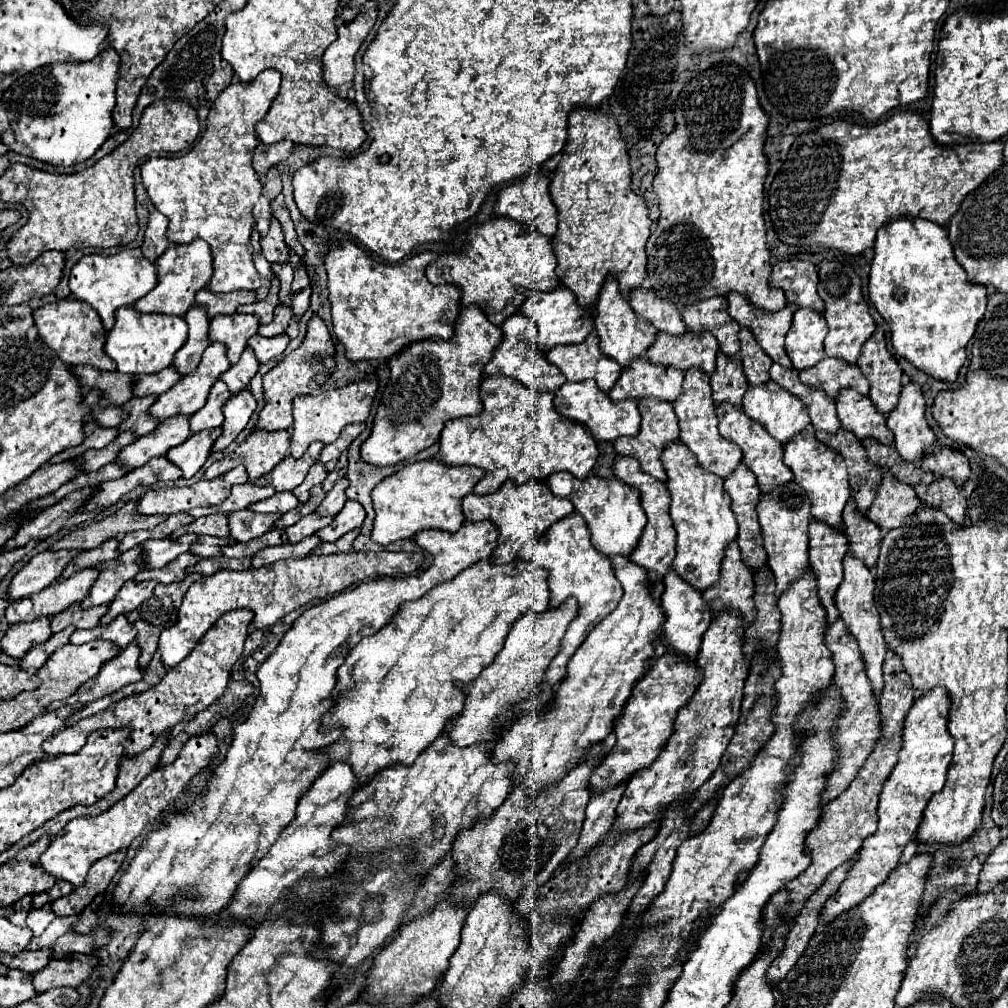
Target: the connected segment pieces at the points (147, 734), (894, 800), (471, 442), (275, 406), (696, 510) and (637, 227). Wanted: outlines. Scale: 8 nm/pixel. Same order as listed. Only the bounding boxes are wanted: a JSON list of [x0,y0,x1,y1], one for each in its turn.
[[42,609,254,757],[820,691,954,921],[438,377,598,495],[258,319,334,431],[662,441,736,593],[550,107,652,307]]

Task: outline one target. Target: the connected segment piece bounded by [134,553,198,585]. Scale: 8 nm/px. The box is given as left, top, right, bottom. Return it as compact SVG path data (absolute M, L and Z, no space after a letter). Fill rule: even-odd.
M180 555L178 559L174 559L174 563L168 563L168 567L160 567L160 569L144 569L140 571L134 581L136 583L144 583L144 581L158 581L162 585L170 585L170 583L178 583L186 577L186 567L192 567L198 563L196 555Z

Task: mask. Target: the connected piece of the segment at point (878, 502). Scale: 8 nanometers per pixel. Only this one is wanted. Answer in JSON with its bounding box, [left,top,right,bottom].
[866,473,920,531]

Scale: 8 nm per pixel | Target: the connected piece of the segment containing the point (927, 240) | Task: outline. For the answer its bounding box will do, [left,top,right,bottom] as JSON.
[868,219,986,383]

